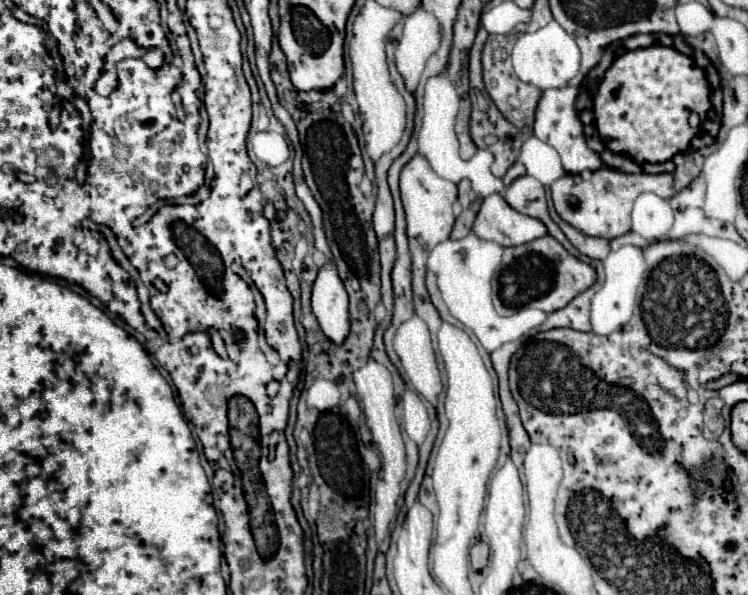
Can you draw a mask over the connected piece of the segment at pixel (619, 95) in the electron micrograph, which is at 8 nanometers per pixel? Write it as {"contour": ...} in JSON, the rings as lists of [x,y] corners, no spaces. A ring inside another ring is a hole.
{"contour":[[[663,45],[633,49],[617,57],[605,71],[593,103],[595,125],[605,147],[609,147],[613,153],[625,153],[635,163],[663,163],[669,161],[673,155],[685,151],[689,147],[689,141],[697,133],[697,129],[689,125],[689,115],[697,113],[699,117],[705,117],[711,107],[709,83],[705,79],[705,73],[693,63],[691,57]]]}

